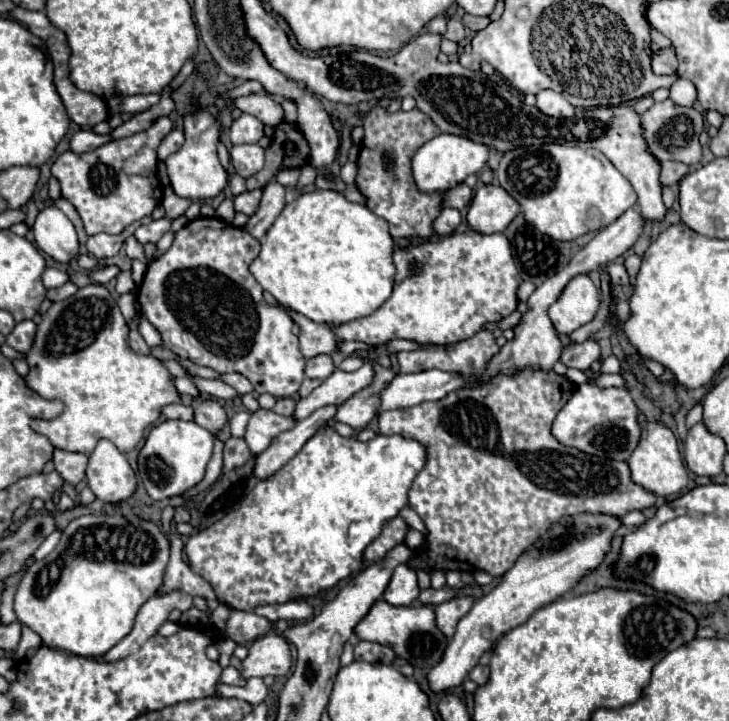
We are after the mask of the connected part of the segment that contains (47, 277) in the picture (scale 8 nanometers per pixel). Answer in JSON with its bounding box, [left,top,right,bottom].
[42,269,70,289]

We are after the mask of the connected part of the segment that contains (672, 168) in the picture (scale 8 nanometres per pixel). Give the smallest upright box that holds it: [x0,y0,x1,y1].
[660,161,690,187]

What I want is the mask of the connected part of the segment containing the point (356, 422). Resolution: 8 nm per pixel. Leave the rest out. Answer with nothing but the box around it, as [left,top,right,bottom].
[334,359,394,431]

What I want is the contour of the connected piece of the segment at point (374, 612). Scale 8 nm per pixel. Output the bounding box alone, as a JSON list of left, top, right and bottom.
[356,601,450,667]

